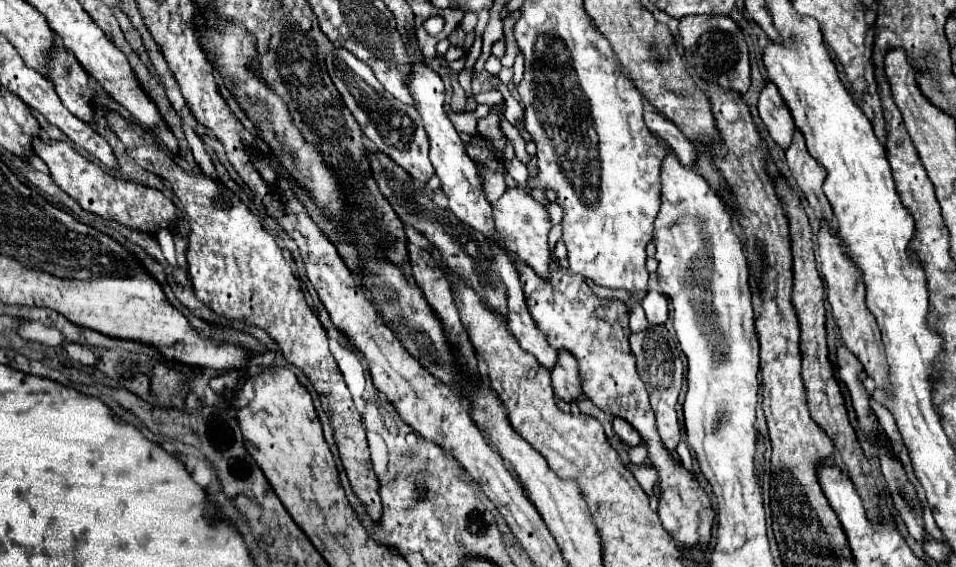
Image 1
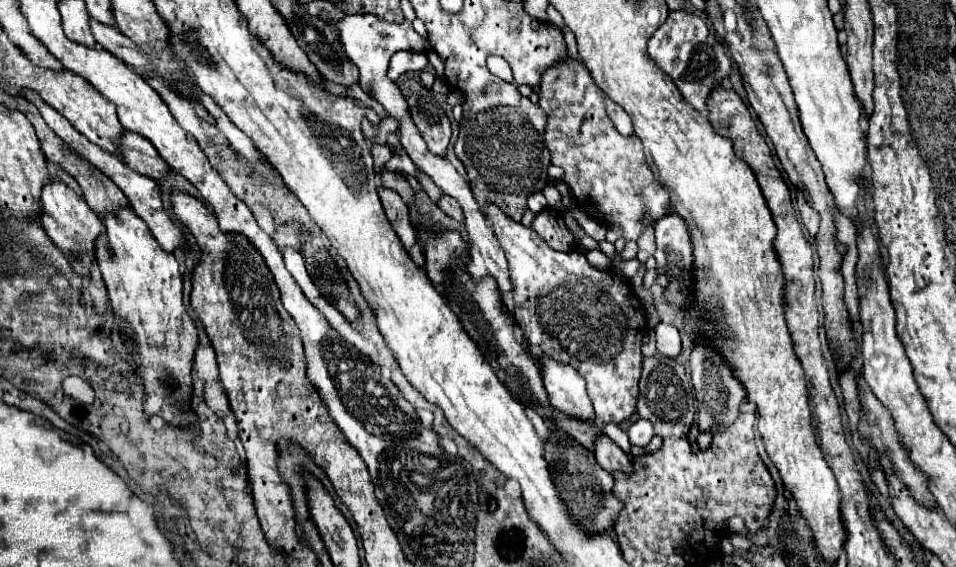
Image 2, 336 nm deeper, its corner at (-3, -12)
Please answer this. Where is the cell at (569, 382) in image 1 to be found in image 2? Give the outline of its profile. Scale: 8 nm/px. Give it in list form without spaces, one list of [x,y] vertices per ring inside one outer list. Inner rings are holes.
[[[600,434],[594,442],[594,456],[598,460],[598,464],[604,470],[622,470],[622,472],[630,472],[632,470],[632,462],[628,458],[628,454],[624,454],[624,450],[606,434]]]

